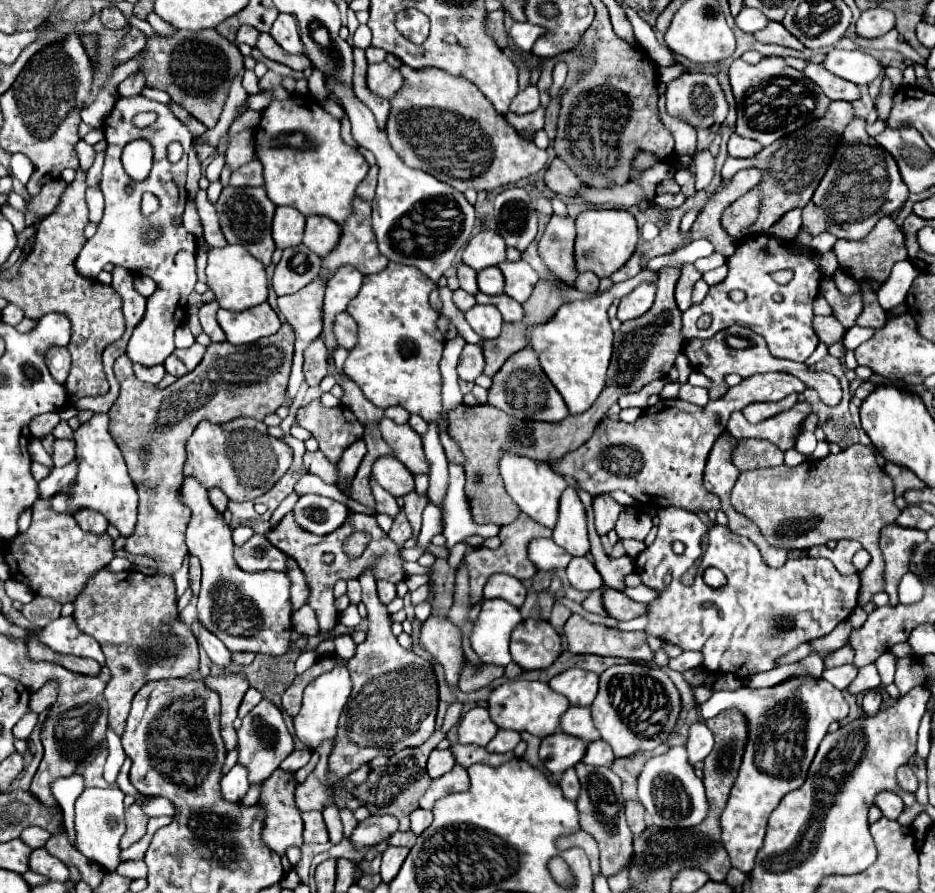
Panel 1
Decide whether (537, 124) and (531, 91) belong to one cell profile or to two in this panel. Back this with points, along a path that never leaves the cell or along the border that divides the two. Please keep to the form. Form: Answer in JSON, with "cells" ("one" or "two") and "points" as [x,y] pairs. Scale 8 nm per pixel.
{"cells":"two","points":[[509,112],[517,114],[531,113],[534,112],[536,110],[536,107],[539,107],[540,104]]}

